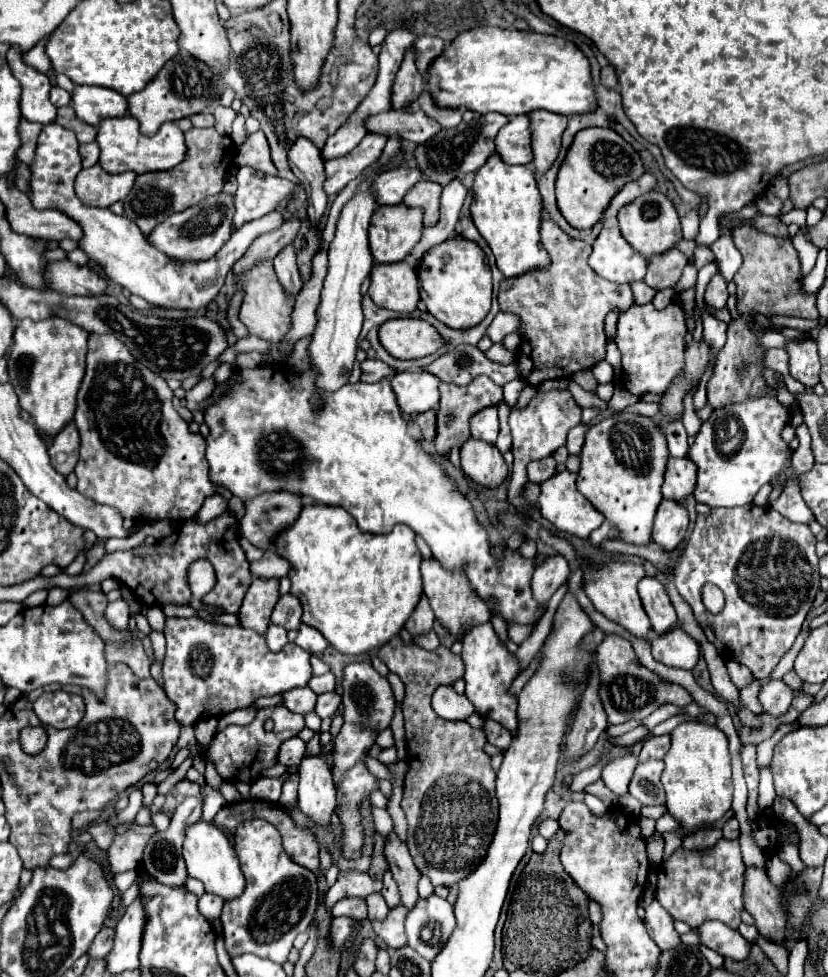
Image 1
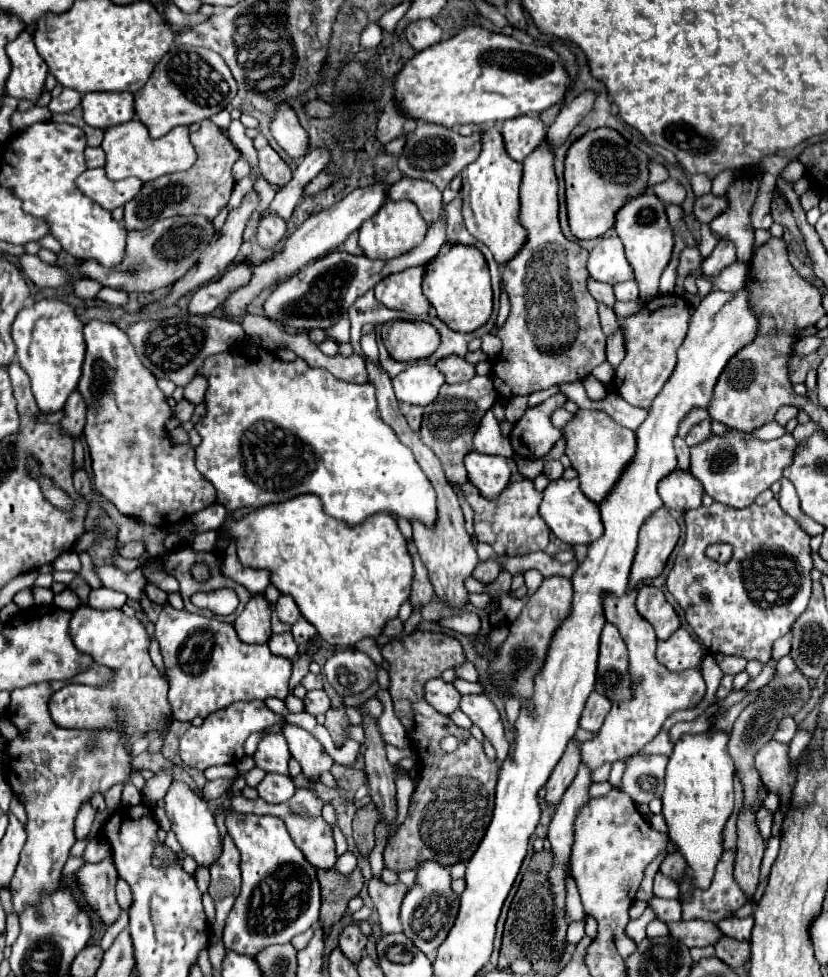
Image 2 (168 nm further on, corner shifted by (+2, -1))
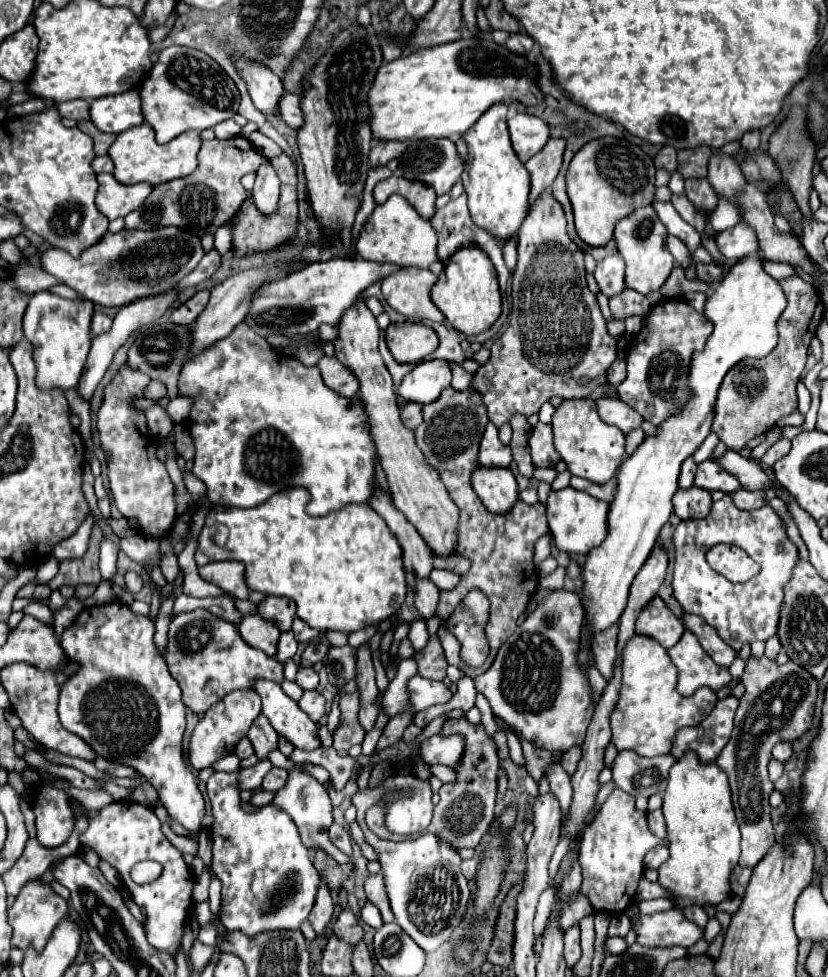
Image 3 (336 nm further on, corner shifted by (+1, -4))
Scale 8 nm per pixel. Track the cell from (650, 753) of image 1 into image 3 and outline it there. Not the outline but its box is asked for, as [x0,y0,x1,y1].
[773,742,793,762]

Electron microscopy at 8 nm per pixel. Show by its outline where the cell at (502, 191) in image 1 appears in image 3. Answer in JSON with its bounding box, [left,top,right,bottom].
[461,104,531,244]

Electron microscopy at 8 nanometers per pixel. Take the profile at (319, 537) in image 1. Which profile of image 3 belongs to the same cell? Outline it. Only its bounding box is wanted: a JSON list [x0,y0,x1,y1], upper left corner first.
[195,488,407,634]

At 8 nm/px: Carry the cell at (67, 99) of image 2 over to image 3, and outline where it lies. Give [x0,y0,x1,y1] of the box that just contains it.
[55,100,89,120]

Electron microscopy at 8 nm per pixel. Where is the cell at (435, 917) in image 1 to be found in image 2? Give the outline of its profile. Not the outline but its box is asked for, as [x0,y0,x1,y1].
[400,859,460,955]

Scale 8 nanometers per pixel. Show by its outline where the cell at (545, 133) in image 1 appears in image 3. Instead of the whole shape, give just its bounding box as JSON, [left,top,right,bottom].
[473,192,617,428]

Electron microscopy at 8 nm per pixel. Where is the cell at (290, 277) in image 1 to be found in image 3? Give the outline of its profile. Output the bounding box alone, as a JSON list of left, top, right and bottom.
[253,160,279,216]

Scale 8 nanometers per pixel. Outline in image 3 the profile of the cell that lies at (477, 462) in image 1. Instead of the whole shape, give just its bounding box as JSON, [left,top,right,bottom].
[471,466,517,514]

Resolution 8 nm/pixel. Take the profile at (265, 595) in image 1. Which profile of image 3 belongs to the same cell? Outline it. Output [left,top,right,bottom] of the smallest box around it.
[239,614,279,656]

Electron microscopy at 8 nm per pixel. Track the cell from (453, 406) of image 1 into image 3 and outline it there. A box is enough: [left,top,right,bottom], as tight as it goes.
[415,386,549,678]

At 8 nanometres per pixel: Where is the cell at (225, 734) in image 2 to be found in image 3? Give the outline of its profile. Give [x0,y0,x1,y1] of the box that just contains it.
[187,690,261,770]

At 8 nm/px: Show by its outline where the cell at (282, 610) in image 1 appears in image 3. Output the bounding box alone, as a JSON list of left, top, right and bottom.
[257,596,297,632]

